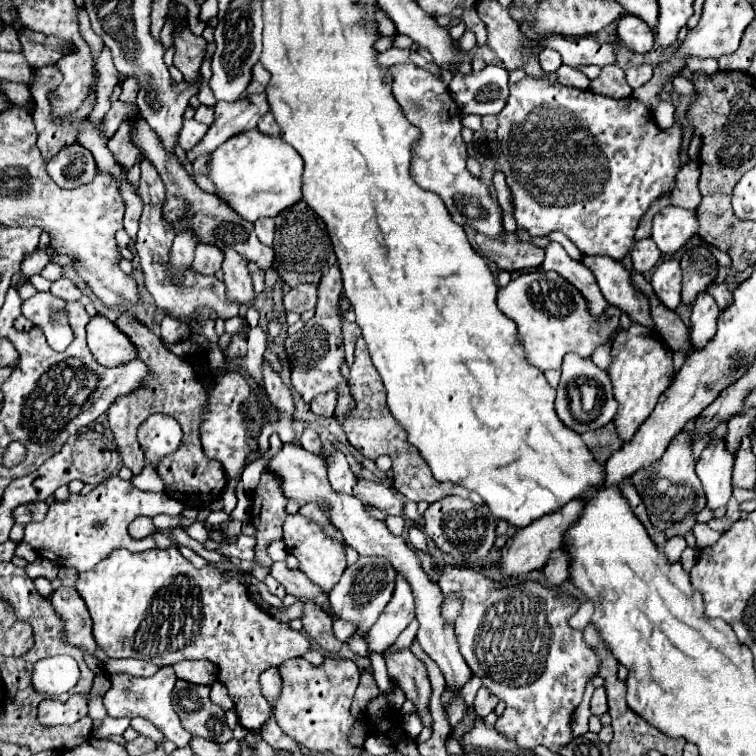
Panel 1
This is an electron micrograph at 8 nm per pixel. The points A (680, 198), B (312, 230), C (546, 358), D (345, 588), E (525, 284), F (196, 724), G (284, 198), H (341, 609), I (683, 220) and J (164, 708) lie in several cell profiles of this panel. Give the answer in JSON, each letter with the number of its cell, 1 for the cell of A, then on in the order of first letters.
{"A":1,"B":2,"C":3,"D":4,"E":3,"F":5,"G":6,"H":4,"I":7,"J":8}

